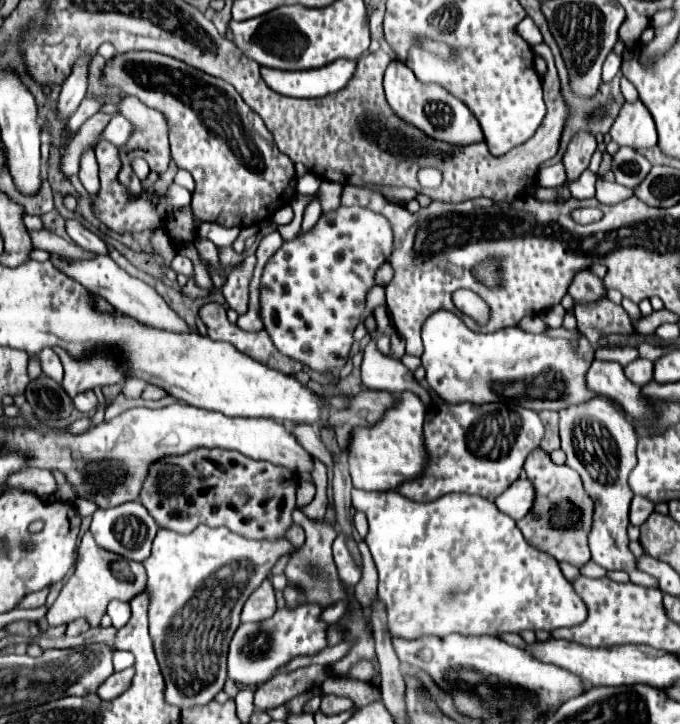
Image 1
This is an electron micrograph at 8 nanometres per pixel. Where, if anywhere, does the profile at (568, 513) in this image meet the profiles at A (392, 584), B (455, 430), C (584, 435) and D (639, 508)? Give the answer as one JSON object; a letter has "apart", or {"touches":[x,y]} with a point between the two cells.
{"A":{"touches":[535,547]},"B":{"touches":[528,456]},"C":{"touches":[587,537]},"D":"apart"}

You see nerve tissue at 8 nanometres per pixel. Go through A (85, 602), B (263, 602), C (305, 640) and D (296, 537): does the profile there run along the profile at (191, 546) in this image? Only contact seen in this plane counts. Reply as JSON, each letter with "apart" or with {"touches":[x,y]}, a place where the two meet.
{"A":{"touches":[146,573]},"B":{"touches":[254,590]},"C":{"touches":[227,651]},"D":{"touches":[290,542]}}

